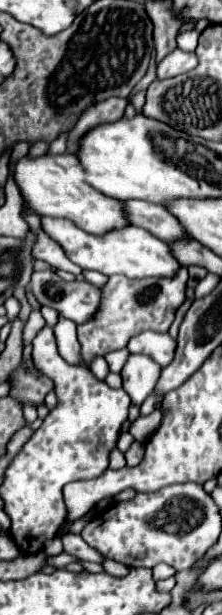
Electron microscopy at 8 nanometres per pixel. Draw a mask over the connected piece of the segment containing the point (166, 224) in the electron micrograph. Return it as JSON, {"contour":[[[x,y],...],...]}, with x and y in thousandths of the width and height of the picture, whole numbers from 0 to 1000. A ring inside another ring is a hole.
{"contour":[[[563,327],[563,333],[581,337],[572,343],[590,343],[590,366],[644,369],[752,395],[851,389],[806,356],[734,333],[680,333],[662,327]]]}

